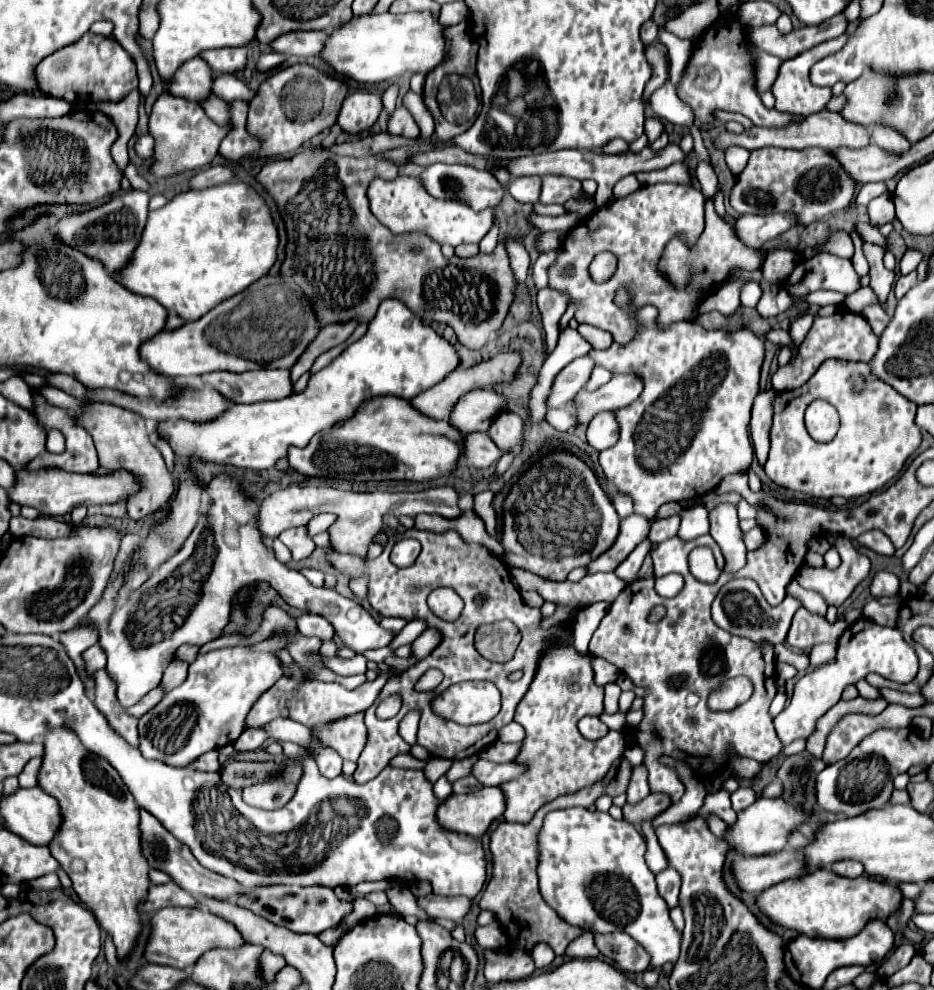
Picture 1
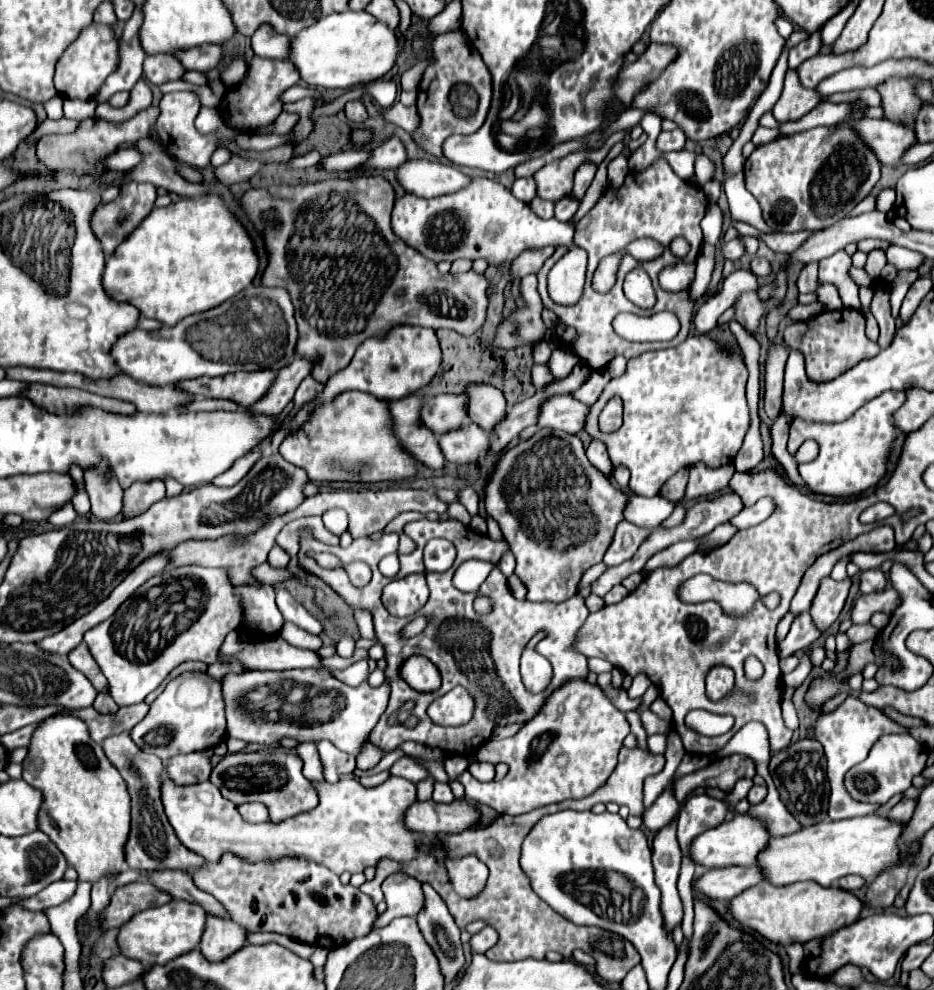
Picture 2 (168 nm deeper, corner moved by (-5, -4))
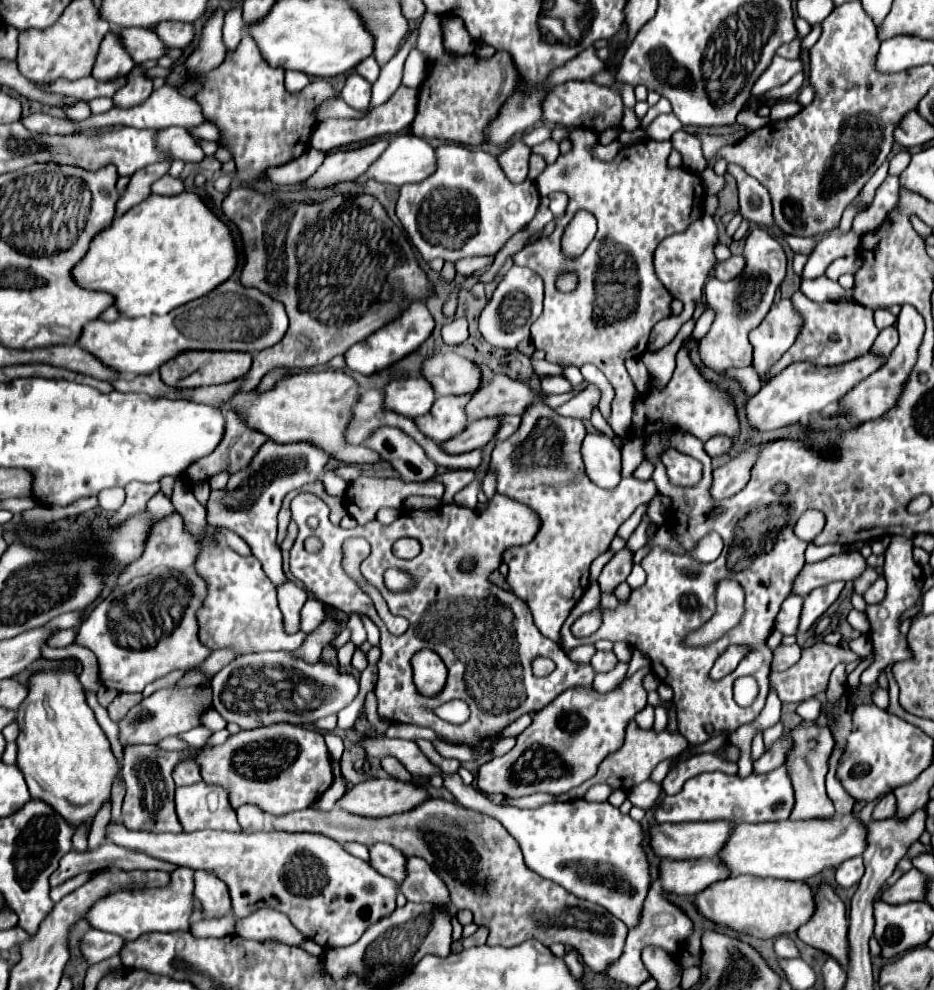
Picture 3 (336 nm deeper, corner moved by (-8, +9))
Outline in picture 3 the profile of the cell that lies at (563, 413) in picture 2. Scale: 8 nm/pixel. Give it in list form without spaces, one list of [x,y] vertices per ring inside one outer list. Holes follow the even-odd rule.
[[[496,375],[488,387],[482,387],[468,403],[470,421],[494,415],[522,415],[532,403],[542,401],[544,393],[532,391],[526,383],[506,375]]]

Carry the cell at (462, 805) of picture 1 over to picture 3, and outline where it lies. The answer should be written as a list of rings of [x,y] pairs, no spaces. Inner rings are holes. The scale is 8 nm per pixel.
[[[366,779],[350,793],[346,793],[338,807],[362,815],[362,817],[388,817],[404,811],[412,811],[420,803],[430,799],[426,787],[398,779]]]

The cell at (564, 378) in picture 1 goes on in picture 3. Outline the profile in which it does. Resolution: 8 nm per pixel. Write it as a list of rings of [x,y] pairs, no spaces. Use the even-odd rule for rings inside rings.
[[[484,417],[484,419],[472,421],[460,433],[460,437],[450,439],[448,443],[442,443],[442,447],[446,451],[452,451],[452,453],[466,453],[466,451],[480,449],[496,437],[496,433],[500,429],[500,423],[502,423],[502,417]]]

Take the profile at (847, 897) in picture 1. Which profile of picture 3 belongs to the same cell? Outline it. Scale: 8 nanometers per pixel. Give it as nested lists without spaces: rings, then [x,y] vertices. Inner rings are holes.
[[[738,875],[714,883],[696,895],[694,903],[704,917],[760,939],[796,933],[798,927],[808,923],[808,919],[816,913],[816,893],[810,885],[800,881],[780,881],[772,877],[760,879],[752,875]]]

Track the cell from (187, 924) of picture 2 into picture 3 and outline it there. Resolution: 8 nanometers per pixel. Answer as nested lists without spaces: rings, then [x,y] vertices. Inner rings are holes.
[[[178,867],[170,883],[166,887],[156,889],[130,889],[130,891],[116,891],[110,897],[100,899],[90,911],[88,921],[94,929],[116,933],[124,941],[136,941],[146,933],[172,933],[172,931],[190,931],[190,917],[194,913],[194,883],[192,883],[194,871],[188,871],[186,867]]]

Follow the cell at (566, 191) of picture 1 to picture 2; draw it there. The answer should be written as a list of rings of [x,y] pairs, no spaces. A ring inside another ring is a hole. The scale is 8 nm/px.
[[[627,130],[618,131],[610,136],[601,148],[590,151],[577,150],[567,154],[565,158],[547,162],[541,170],[537,170],[535,184],[537,184],[537,196],[557,202],[565,196],[571,196],[573,188],[573,174],[581,162],[593,162],[599,165],[607,156],[610,149],[627,136]]]

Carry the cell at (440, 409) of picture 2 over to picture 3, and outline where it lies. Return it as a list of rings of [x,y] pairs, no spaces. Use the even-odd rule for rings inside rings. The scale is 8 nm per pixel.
[[[424,377],[392,381],[384,387],[384,395],[388,395],[388,407],[392,407],[392,411],[414,419],[426,415],[436,401],[436,391]]]

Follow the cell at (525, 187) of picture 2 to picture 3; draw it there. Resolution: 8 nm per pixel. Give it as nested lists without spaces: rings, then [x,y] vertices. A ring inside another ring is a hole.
[[[514,141],[500,157],[500,167],[504,167],[504,173],[512,183],[522,183],[528,179],[528,163],[530,163],[530,147],[522,141]]]

